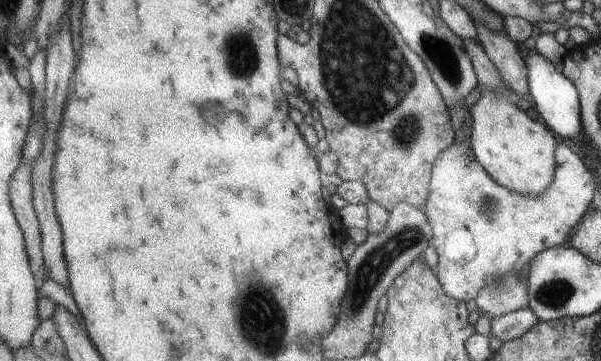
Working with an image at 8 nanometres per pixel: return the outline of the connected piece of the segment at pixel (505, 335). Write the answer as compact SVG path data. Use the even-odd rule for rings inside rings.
M528 309L513 311L499 318L492 318L492 333L501 343L523 336L534 324L537 324L534 314Z

